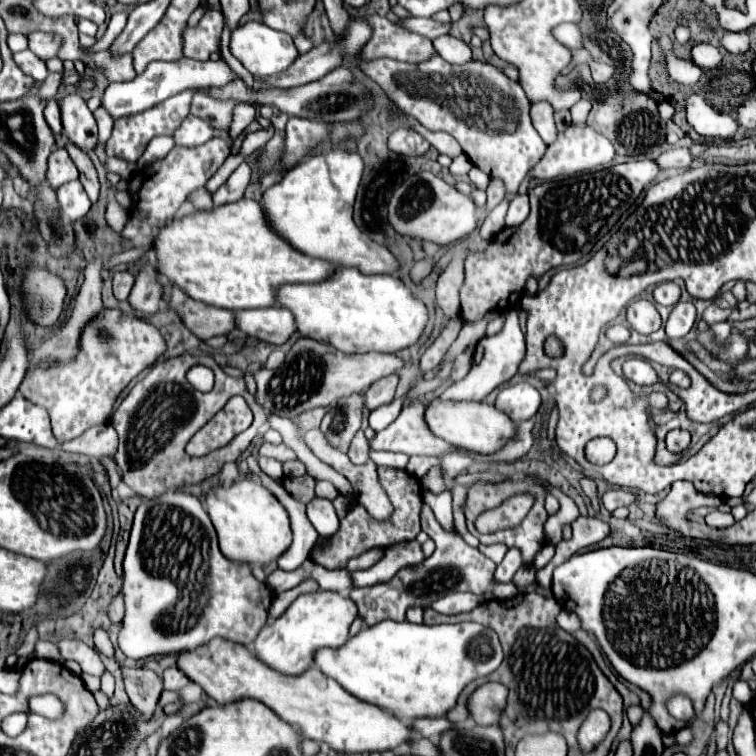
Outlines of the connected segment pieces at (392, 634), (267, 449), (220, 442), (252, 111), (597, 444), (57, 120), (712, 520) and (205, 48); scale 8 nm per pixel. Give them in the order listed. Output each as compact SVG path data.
M381 621L373 627L365 627L353 635L339 649L319 649L315 653L315 665L331 679L335 679L353 697L373 703L383 711L393 713L401 721L413 721L419 717L445 717L455 707L455 701L463 687L477 679L493 673L503 661L499 637L493 629L479 623L455 623L455 625L415 625L409 621Z
M263 443L261 449L259 449L259 455L265 455L265 457L273 457L273 459L279 459L279 461L291 461L291 459L297 459L297 455L293 453L293 449L289 449L287 445L271 445L271 443Z
M233 397L223 411L219 411L201 431L195 433L195 437L187 443L187 453L201 457L227 445L231 437L239 435L239 431L245 429L239 413L251 413L251 409L243 397Z
M239 103L239 105L235 107L235 111L233 111L233 121L231 121L231 125L229 125L229 135L231 135L233 141L255 121L255 115L257 115L255 105Z
M593 439L587 443L585 448L586 458L598 465L609 463L615 456L615 445L611 439Z
M51 99L47 103L47 107L45 107L45 119L47 119L47 123L49 123L49 127L53 129L55 135L59 135L63 131L63 127L61 127L61 115L59 115L59 105L57 105L55 99Z
M711 511L707 517L705 517L707 525L709 527L715 527L715 529L725 529L725 527L731 527L735 523L733 515L731 513L721 513L721 511Z
M209 9L195 27L183 29L183 55L185 55L185 57L191 57L191 59L207 61L207 59L211 57L211 53L215 53L215 51L219 49L217 43L219 43L221 31L223 31L223 13Z

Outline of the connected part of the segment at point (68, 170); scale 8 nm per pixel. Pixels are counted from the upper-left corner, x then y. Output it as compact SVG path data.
M55 149L49 157L49 169L47 169L47 179L49 183L57 189L67 181L77 179L77 169L75 163L71 161L69 153L65 149Z

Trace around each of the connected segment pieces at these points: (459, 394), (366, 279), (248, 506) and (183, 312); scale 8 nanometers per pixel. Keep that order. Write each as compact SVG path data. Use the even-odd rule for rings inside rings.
M517 309L505 311L505 325L503 329L493 335L493 337L483 337L473 353L473 365L471 371L467 373L465 379L451 383L441 399L451 399L451 401L483 401L493 389L497 389L501 383L507 383L519 369L523 357L525 357L525 335L519 327L519 319L517 319Z
M335 267L335 273L319 285L283 285L279 289L279 305L295 313L295 327L301 337L311 337L315 341L327 341L331 347L343 353L397 353L413 345L425 329L427 309L417 301L411 291L395 275L363 275L355 267Z
M239 481L229 489L217 485L207 493L207 513L219 535L221 553L233 561L269 565L277 561L291 545L291 525L285 507L259 481Z
M187 299L185 303L175 307L177 315L185 323L185 327L197 335L199 339L209 339L215 335L225 335L235 329L233 313L227 309L217 309L211 305L203 305L199 301Z

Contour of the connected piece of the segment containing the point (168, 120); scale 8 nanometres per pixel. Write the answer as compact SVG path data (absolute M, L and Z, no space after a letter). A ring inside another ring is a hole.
M183 91L143 113L137 113L137 115L129 115L129 117L121 117L119 121L115 121L113 125L113 133L111 133L111 139L107 141L107 155L109 157L121 157L125 161L137 161L145 147L149 145L149 141L157 135L171 135L179 125L181 121L189 115L189 103L191 103L191 97L193 93L191 91Z

